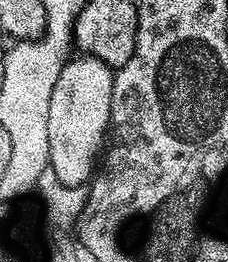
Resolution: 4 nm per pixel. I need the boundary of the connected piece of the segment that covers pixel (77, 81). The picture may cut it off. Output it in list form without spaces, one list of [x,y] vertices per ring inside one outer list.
[[[91,57],[79,58],[69,58],[60,72],[49,107],[48,166],[70,187],[84,187],[93,178],[92,166],[97,166],[112,121],[113,68]]]

